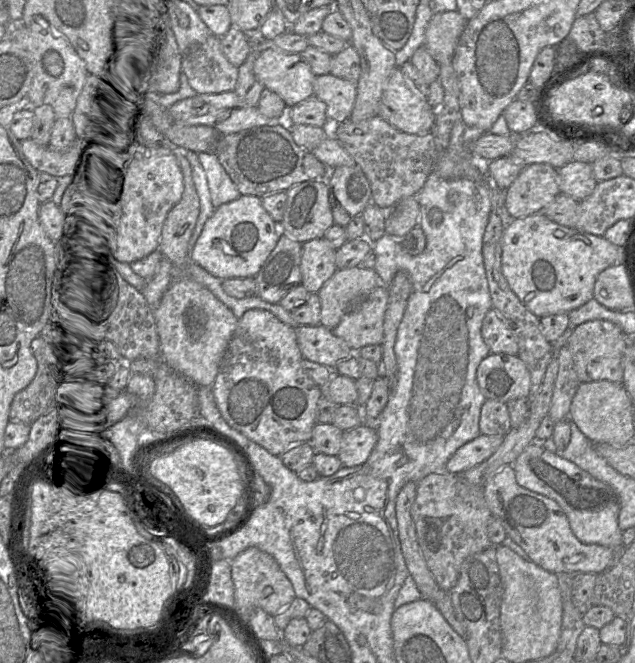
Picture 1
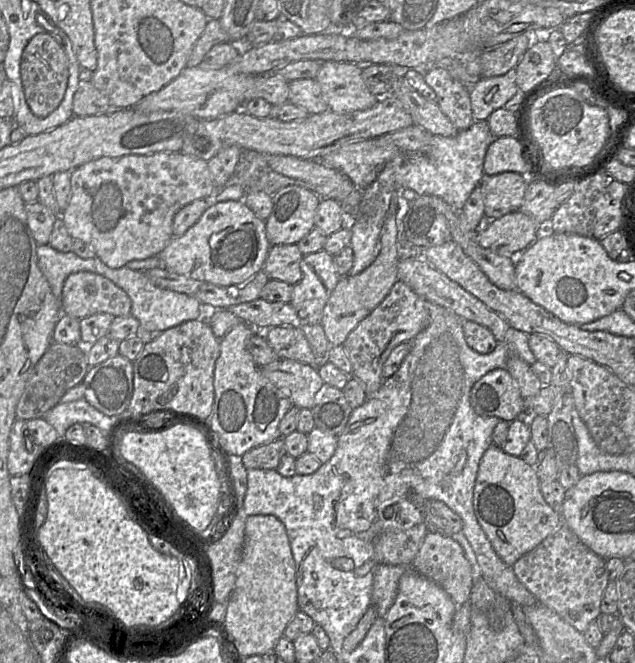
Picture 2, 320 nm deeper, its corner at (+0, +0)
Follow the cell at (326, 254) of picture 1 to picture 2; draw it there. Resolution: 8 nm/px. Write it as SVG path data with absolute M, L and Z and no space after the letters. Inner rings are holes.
M297 244L272 245L263 270L270 279L286 282L292 286L302 279L302 254Z

